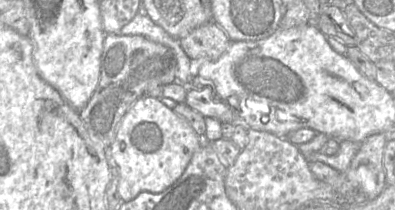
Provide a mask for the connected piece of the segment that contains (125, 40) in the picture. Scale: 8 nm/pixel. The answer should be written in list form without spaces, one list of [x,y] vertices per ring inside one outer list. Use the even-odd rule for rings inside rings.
[[[107,34],[101,54],[100,78],[79,116],[91,139],[108,148],[115,140],[122,118],[146,89],[175,81],[176,60],[170,48],[141,35]]]

